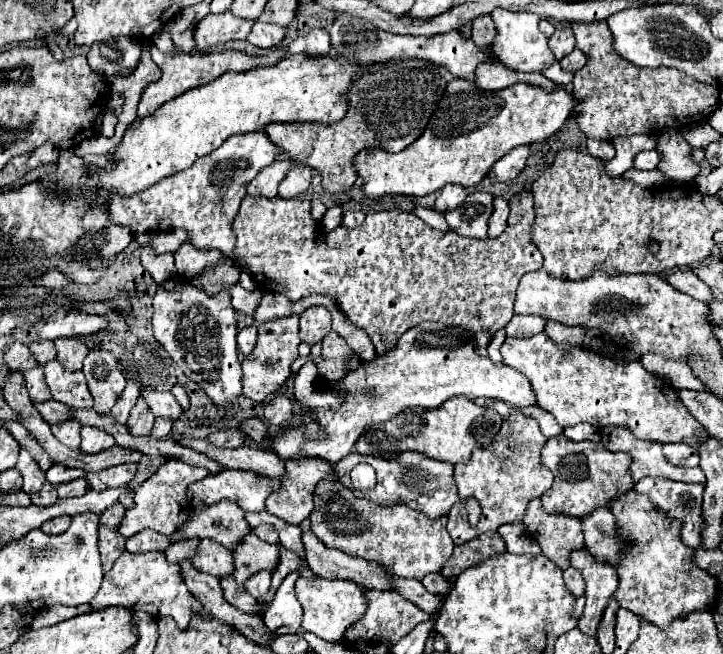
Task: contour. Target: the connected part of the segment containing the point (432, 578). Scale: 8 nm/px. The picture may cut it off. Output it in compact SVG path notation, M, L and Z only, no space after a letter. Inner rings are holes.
M426 574L422 578L422 584L426 586L428 592L438 594L438 596L446 596L446 588L450 588L450 582L446 578L442 578L440 574Z

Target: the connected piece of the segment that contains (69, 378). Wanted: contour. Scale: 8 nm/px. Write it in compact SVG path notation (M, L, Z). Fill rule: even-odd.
M56 360L44 366L44 378L52 392L52 398L70 408L92 408L92 396L82 372L70 372Z

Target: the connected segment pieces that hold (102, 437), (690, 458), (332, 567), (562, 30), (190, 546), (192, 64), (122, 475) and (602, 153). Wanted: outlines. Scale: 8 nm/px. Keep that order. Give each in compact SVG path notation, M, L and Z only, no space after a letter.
M82 426L82 444L80 444L82 452L96 454L96 452L112 448L114 444L116 442L108 432L104 432L100 428L94 428L94 426Z
M666 444L664 446L666 458L676 466L698 466L700 458L696 454L690 454L690 446L686 444Z
M310 530L302 532L302 542L306 550L306 562L316 576L328 580L354 580L354 584L362 584L362 588L394 590L394 574L388 568L370 564L346 552L330 550Z
M558 26L556 32L550 36L548 46L552 50L552 54L556 56L556 60L562 60L564 56L568 56L574 50L574 34L570 26Z
M196 538L182 540L182 542L174 542L174 544L170 544L170 548L164 552L164 556L166 556L166 560L170 560L170 564L178 564L178 562L194 556L196 546L198 546L198 540L196 540Z
M280 48L280 50L274 50L274 52L264 54L264 56L250 56L250 54L240 52L240 50L224 50L224 52L218 52L218 54L172 54L172 56L164 54L164 60L160 62L162 78L152 82L142 92L142 98L138 102L138 118L144 118L144 116L152 114L164 102L168 102L168 100L172 100L172 98L176 98L176 96L180 96L180 94L184 94L192 88L208 84L208 82L212 82L214 78L222 76L228 70L246 72L246 70L252 70L256 66L272 66L272 64L280 62L286 54L288 54L288 48Z
M120 464L120 466L100 470L100 472L90 472L86 474L86 480L90 488L106 490L106 488L120 488L120 486L130 484L134 474L136 474L136 464Z
M588 140L588 152L594 158L610 160L614 156L614 146L608 140Z

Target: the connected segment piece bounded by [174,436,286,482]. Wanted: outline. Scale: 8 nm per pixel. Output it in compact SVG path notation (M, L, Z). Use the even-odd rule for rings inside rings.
M174 436L184 446L190 446L212 460L220 462L222 468L246 468L250 472L258 472L270 480L284 480L286 478L286 466L274 452L266 452L266 448L250 448L250 446L240 446L234 450L228 448L214 448L206 440L192 440L184 436Z

